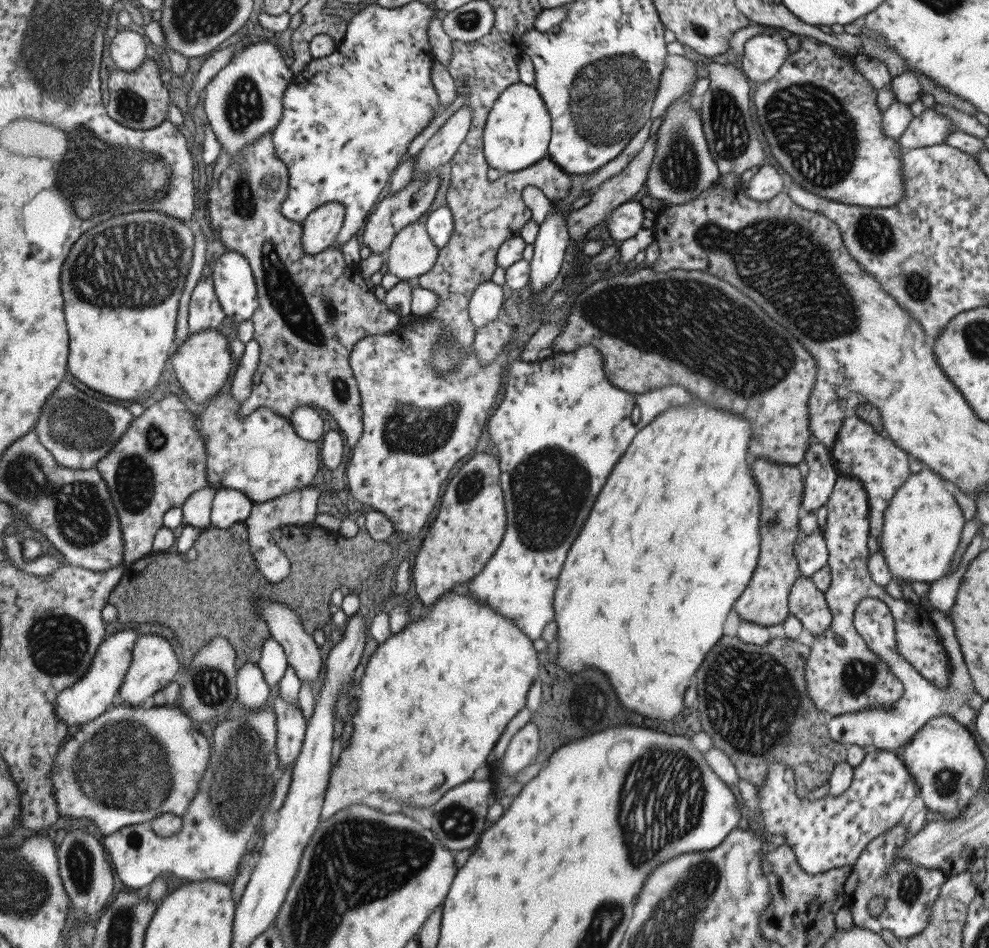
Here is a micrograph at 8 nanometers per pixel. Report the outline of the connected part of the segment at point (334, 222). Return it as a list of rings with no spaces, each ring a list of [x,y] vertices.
[[[330,202],[314,210],[302,224],[303,250],[310,255],[320,255],[337,240],[346,219],[344,204]]]

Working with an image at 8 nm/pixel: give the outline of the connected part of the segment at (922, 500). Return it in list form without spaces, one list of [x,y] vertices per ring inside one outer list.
[[[930,468],[911,473],[908,480],[892,496],[884,512],[884,526],[879,552],[888,565],[894,582],[898,580],[934,582],[944,576],[956,554],[964,514],[954,497],[952,486],[943,476]]]

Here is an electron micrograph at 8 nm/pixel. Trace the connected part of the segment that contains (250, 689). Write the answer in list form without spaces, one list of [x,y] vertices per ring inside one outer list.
[[[247,662],[237,672],[237,700],[242,708],[246,708],[250,712],[262,710],[271,693],[257,663],[249,664]]]

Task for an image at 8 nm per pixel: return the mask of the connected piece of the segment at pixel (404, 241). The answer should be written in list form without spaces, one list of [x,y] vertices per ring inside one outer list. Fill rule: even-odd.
[[[416,221],[402,228],[385,255],[389,272],[407,281],[430,272],[438,258],[439,249],[427,234],[426,225]]]

